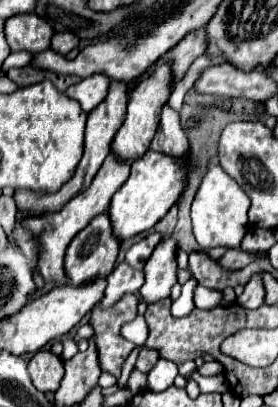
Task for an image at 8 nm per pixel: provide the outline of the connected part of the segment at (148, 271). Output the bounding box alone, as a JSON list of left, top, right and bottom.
[140,236,178,304]

